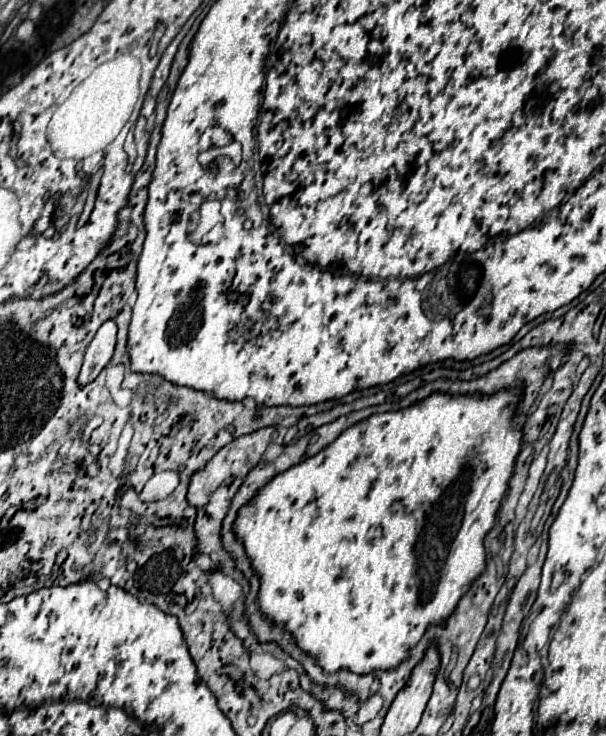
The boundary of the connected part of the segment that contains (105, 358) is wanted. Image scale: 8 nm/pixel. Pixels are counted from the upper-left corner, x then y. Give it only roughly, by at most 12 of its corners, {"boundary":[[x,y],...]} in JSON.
{"boundary":[[105,321],[87,347],[77,377],[91,383],[111,361],[117,325]]}

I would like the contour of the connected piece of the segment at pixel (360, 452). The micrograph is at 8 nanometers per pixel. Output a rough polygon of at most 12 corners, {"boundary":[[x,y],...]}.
{"boundary":[[523,387],[431,393],[233,523],[325,673],[393,671],[485,573]]}

